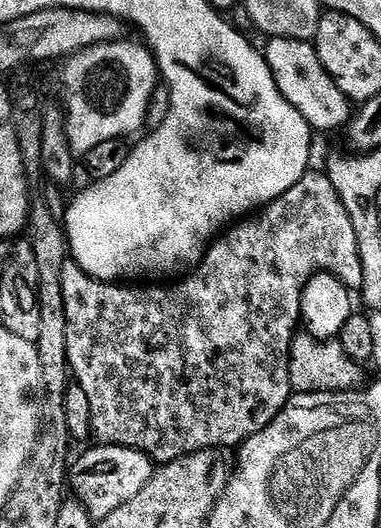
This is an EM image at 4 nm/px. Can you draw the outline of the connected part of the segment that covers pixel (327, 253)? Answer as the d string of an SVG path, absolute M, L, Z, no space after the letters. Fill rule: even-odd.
M307 172L286 192L282 198L269 203L256 216L242 221L238 230L229 228L210 245L203 256L203 261L189 277L189 282L182 286L177 284L157 284L161 286L137 286L141 284L114 284L101 282L92 278L79 263L68 260L62 266L63 304L66 306L66 356L69 358L69 369L76 385L83 388L90 400L90 416L92 418L92 433L101 438L102 443L110 446L126 446L132 450L142 450L154 460L162 463L182 459L186 455L201 451L216 451L219 446L240 447L251 436L263 432L275 416L289 403L294 393L292 386L290 354L294 339L299 334L303 317L301 302L304 300L305 288L313 275L318 272L333 274L353 292L360 291L365 285L363 264L361 263L361 248L355 224L339 192L335 188L332 177L328 173L313 174Z

